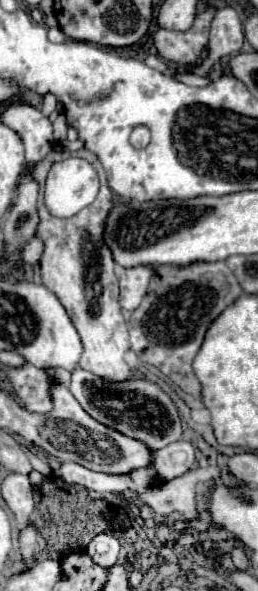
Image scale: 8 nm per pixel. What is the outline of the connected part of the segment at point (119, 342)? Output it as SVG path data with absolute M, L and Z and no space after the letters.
M79 149L75 153L51 151L45 157L45 163L41 163L41 167L37 167L37 171L33 171L33 175L37 175L37 181L43 187L45 177L47 177L47 167L51 167L53 163L63 161L71 155L87 159L95 167L95 171L99 173L99 179L101 179L101 189L99 189L99 197L89 207L81 209L77 215L73 215L69 219L53 217L47 211L43 199L39 199L41 227L37 229L37 235L45 241L45 251L41 255L41 277L43 277L43 285L59 297L59 301L67 309L73 325L77 327L77 331L81 335L85 351L81 355L79 367L95 373L103 381L121 383L121 381L133 379L135 375L133 375L133 369L125 361L125 353L129 351L129 329L127 329L125 317L119 307L119 285L117 285L117 277L113 273L115 263L113 263L113 257L109 255L109 249L105 247L105 243L101 243L101 227L105 223L105 215L109 213L109 207L113 205L111 203L113 193L107 185L103 165L99 163L97 155L93 155L91 151L85 151L85 149Z

